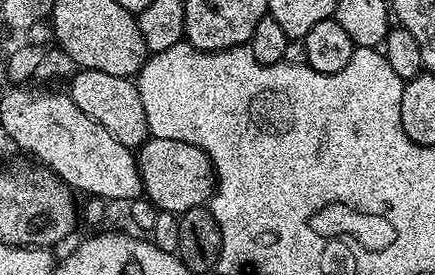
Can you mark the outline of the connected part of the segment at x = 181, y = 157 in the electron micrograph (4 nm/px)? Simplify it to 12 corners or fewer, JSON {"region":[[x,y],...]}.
{"region":[[150,137],[136,156],[158,211],[206,206],[213,162],[187,141]]}

